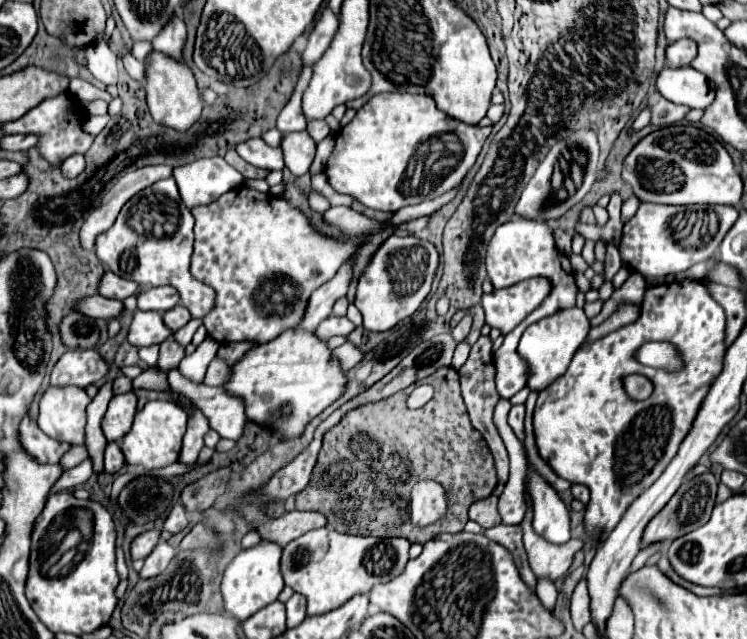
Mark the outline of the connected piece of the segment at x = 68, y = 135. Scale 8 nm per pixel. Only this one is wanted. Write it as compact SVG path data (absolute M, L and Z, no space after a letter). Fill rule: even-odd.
M59 94L55 98L41 102L37 108L27 112L27 116L3 124L3 130L5 130L5 134L37 134L37 136L41 136L37 148L41 150L43 158L49 164L59 164L67 156L85 154L91 148L93 136L89 136L81 130L81 122L83 122L83 118L81 118L81 110L75 104L75 98L69 94Z

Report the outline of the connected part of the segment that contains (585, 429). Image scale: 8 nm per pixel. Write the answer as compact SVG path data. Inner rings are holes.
M683 280L649 286L641 302L641 316L633 324L621 326L599 340L589 340L583 344L575 354L567 374L559 378L555 386L549 386L543 390L543 394L539 394L533 416L539 452L543 458L547 458L547 462L551 462L551 468L561 478L573 484L583 484L591 490L591 500L585 508L585 528L589 536L599 538L601 532L611 532L631 502L643 494L675 458L683 438L689 434L695 422L703 398L723 370L725 352L725 312L701 282ZM647 340L671 342L680 352L684 367L678 372L667 372L639 364L633 354ZM629 374L643 374L653 382L655 390L647 400L637 402L625 396L623 378Z

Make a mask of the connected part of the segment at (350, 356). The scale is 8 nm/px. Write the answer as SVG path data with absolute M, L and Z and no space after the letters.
M347 342L347 344L339 346L339 348L335 348L335 356L343 362L343 366L353 368L353 366L357 366L365 358L365 352L361 352L355 344Z

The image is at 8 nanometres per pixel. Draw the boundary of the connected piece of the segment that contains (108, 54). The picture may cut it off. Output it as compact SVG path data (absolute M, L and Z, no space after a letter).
M105 41L90 46L85 53L91 74L105 85L117 83L117 56Z

